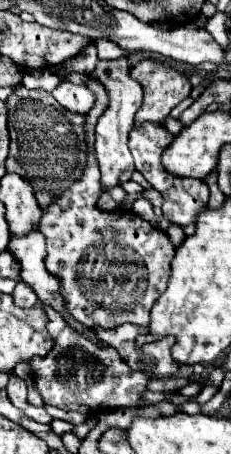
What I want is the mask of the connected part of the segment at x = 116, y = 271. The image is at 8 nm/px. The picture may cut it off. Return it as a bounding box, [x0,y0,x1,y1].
[40,79,174,329]

